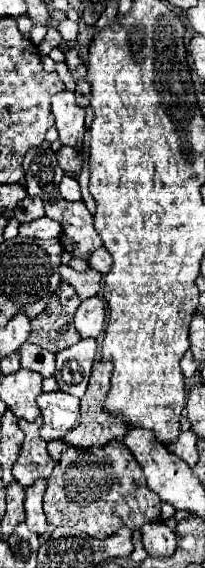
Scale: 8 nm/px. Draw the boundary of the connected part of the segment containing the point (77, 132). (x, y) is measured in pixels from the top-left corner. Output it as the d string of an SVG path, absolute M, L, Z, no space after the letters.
M69 90L55 94L51 102L51 112L55 116L55 128L59 130L59 142L63 146L79 148L85 136L85 112L75 102L75 94Z

